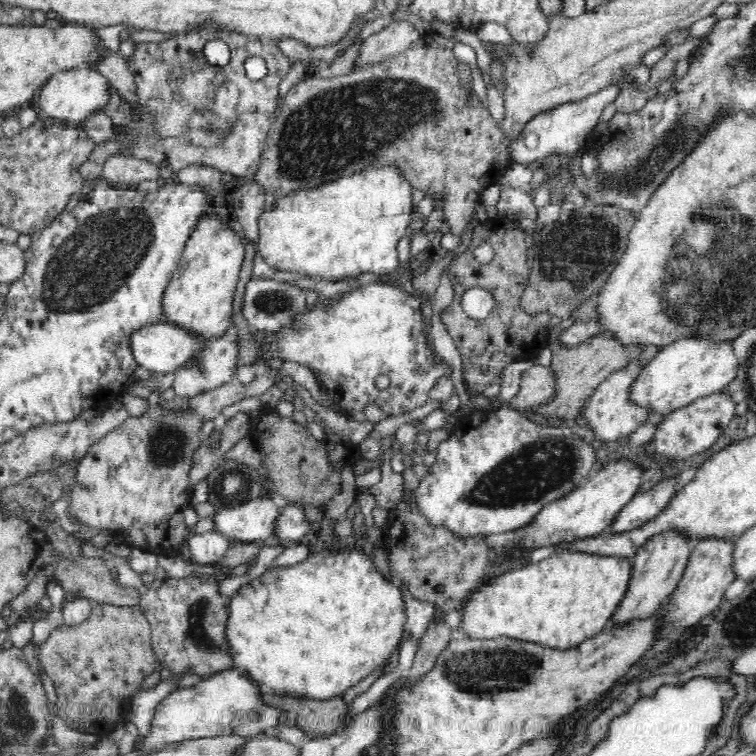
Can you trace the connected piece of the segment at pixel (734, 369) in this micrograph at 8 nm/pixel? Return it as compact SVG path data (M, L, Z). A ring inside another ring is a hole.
M681 338L662 346L644 366L630 397L642 406L652 407L654 414L666 415L732 384L744 362L747 358L738 358L734 352L734 339Z

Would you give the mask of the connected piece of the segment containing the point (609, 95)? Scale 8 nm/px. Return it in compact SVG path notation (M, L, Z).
M610 83L578 102L564 103L553 109L536 114L509 142L508 149L511 161L517 164L528 165L542 161L552 154L568 155L579 153L586 145L586 140L590 137L594 126L599 124L598 119L602 116L604 108L608 104L614 104L614 100L620 96L620 92L622 92L622 89L620 89L618 83Z

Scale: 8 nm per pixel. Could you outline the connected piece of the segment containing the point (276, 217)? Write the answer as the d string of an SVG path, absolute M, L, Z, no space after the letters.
M380 164L380 166L370 166L370 168L364 168L362 172L358 174L350 174L348 178L342 176L342 178L336 178L336 180L330 180L330 182L324 182L320 186L314 186L314 188L302 188L302 190L292 190L290 194L278 198L278 200L270 201L269 207L260 215L258 222L259 227L259 239L257 242L258 250L263 261L275 268L276 270L286 270L286 272L298 272L300 275L310 276L316 278L319 276L326 280L346 280L346 278L356 278L362 274L373 272L374 274L385 274L392 272L395 269L402 269L404 266L398 259L398 253L396 253L396 246L398 242L404 238L409 230L410 222L412 222L412 216L414 216L414 203L419 202L414 200L413 182L410 178L405 178L405 172L401 170L395 164Z

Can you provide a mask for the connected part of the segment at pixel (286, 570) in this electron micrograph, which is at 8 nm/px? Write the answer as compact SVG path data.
M350 546L312 552L293 565L266 570L242 585L229 600L230 618L226 632L235 656L233 667L247 670L258 685L278 689L290 696L317 700L341 696L388 663L403 644L406 632L402 586L398 581L390 582L368 554Z

